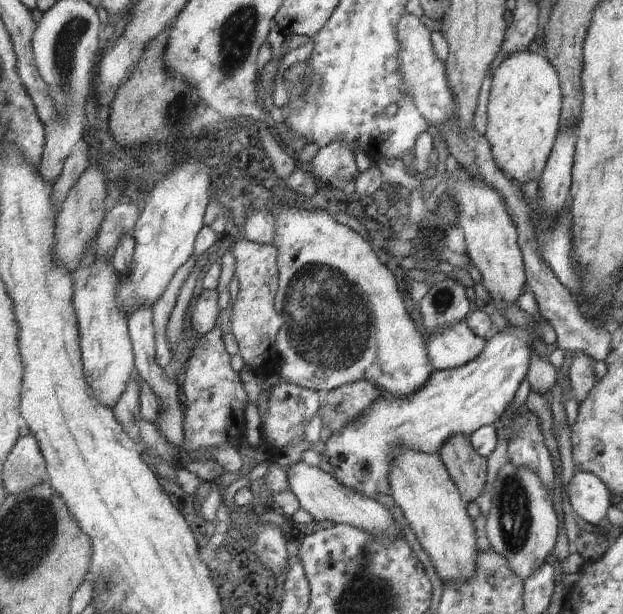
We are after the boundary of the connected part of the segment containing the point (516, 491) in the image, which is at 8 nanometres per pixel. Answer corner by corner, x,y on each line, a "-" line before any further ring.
507,460
500,467
492,485
491,505
484,532
489,547
503,556
513,573
523,582
551,559
557,520
551,497
535,473
516,468

